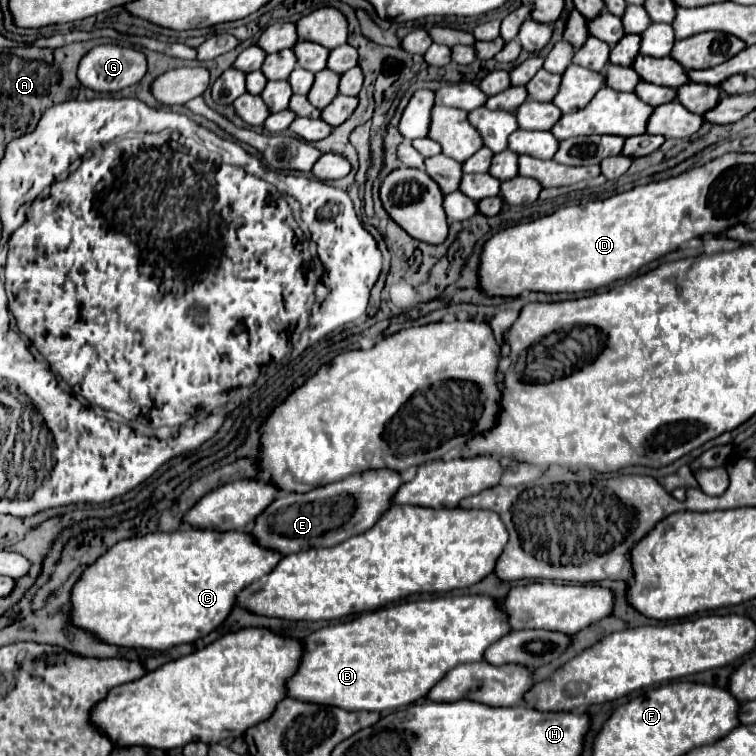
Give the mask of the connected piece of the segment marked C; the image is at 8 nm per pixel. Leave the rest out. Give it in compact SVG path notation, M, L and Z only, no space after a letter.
M190 527L174 533L148 533L142 537L118 541L96 563L92 563L72 589L72 623L88 629L106 643L122 647L144 647L154 651L172 645L194 643L218 629L234 609L234 595L254 579L266 575L280 563L278 551L258 547L246 531L210 531Z

